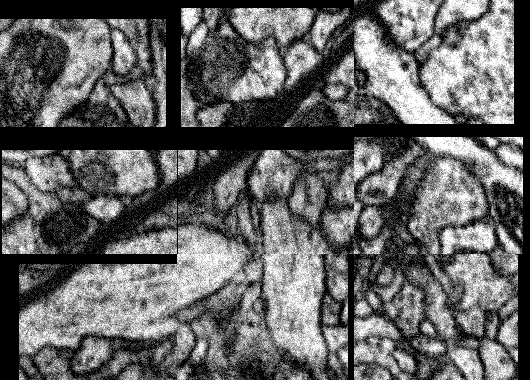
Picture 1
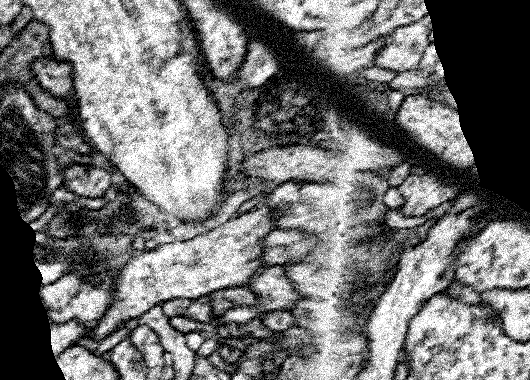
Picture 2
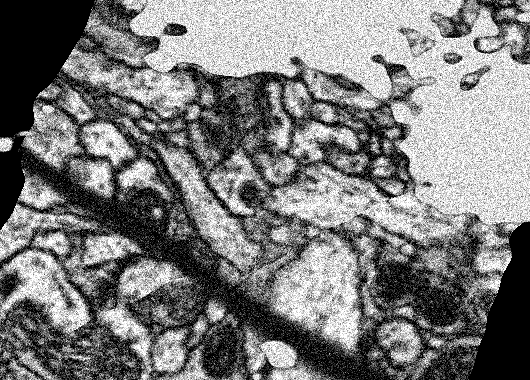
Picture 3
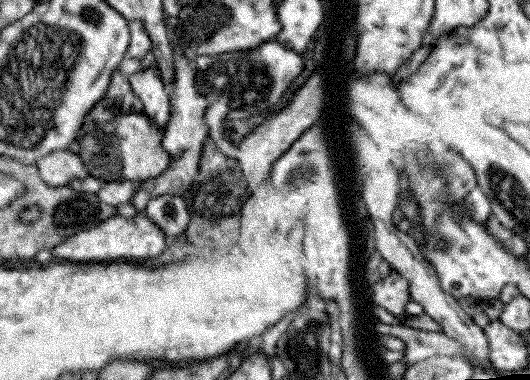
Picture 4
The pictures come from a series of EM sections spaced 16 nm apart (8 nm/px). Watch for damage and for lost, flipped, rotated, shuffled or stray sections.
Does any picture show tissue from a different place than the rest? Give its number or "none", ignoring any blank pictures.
none

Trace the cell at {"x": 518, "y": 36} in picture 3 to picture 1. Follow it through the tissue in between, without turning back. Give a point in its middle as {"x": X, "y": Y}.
{"x": 500, "y": 369}

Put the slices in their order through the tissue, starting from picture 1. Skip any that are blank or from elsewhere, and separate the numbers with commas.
1, 2, 3, 4

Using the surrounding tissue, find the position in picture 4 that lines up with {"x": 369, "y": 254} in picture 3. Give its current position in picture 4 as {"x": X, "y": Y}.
{"x": 312, "y": 315}

